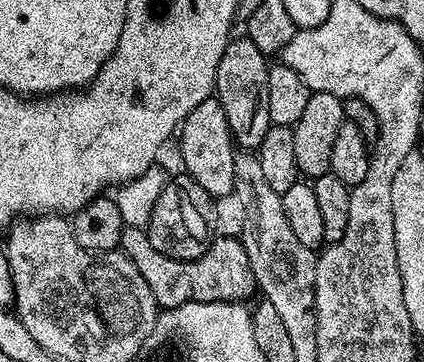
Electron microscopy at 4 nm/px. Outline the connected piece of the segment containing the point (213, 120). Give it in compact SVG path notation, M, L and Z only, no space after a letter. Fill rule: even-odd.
M216 97L199 101L191 113L182 121L179 128L181 135L181 163L185 166L184 174L194 179L214 200L229 199L233 194L235 173L233 172L233 153L235 144L233 134L227 125L227 113Z

